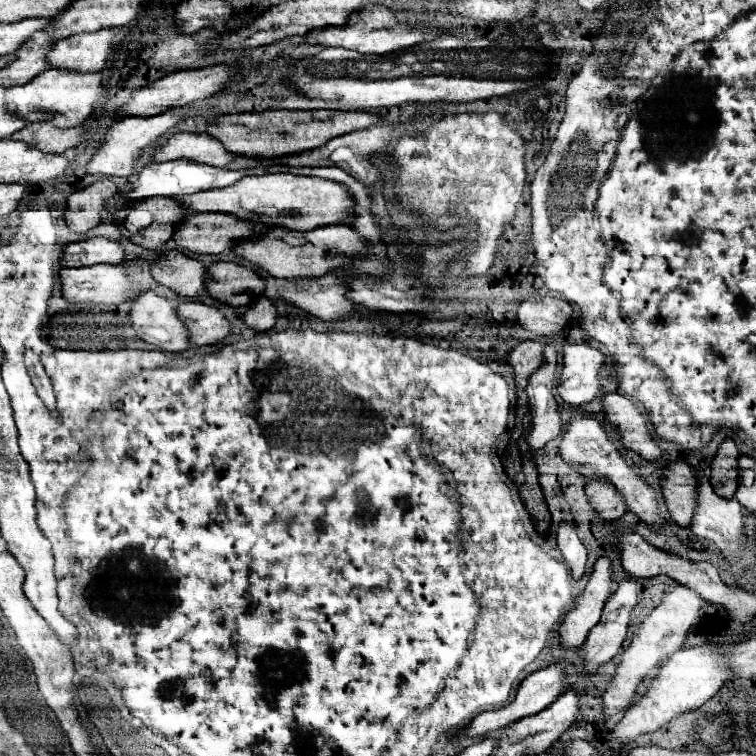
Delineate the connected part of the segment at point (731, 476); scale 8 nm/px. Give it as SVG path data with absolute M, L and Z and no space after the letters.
M726 439L714 461L712 461L712 475L710 483L714 487L716 495L722 495L726 499L732 499L738 489L738 449L732 439Z

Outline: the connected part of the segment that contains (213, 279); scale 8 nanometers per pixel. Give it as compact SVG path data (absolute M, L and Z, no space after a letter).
M214 263L208 267L208 279L206 279L208 297L228 303L232 293L242 291L260 295L264 291L264 279L254 271L240 267L236 263Z

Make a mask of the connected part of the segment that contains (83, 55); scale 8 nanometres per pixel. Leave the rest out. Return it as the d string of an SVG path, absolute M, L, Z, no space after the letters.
M112 29L80 33L58 41L50 49L50 65L70 71L100 71L108 59Z

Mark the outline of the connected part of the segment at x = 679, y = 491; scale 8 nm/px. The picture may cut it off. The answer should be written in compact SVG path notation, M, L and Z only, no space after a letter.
M672 461L660 481L672 521L680 527L690 527L696 509L696 471L684 461Z

